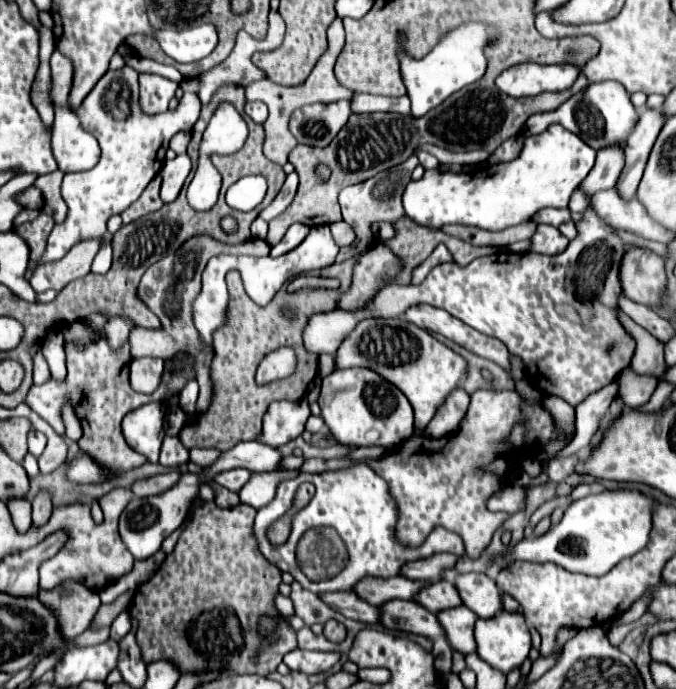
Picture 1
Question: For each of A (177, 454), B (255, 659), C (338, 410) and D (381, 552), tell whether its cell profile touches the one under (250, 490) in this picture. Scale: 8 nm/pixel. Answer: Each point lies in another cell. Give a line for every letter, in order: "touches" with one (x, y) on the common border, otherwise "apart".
A: apart
B: touches (249, 504)
C: apart
D: touches (276, 490)

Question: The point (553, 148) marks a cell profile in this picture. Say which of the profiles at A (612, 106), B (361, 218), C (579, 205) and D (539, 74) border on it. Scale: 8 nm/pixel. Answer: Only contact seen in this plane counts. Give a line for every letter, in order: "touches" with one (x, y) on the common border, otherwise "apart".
A: touches (567, 130)
B: touches (401, 198)
C: touches (571, 195)
D: apart

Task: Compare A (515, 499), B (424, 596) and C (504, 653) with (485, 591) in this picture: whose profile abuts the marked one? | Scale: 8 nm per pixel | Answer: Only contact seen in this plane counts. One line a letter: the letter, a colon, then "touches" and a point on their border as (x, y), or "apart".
A: apart
B: touches (456, 590)
C: touches (492, 616)

